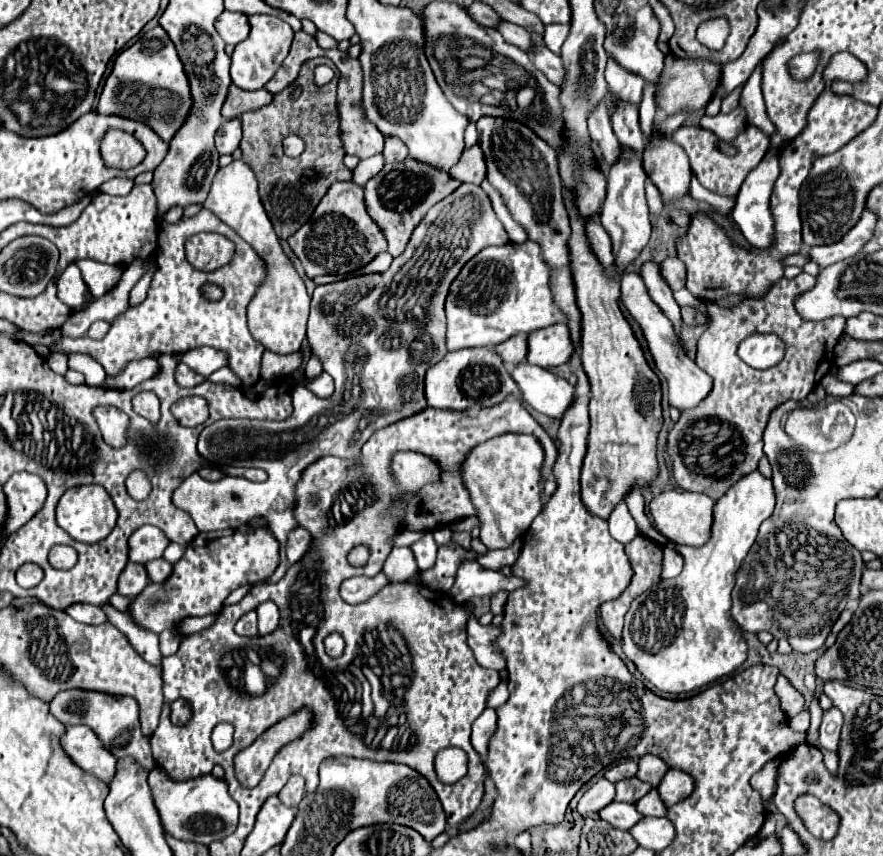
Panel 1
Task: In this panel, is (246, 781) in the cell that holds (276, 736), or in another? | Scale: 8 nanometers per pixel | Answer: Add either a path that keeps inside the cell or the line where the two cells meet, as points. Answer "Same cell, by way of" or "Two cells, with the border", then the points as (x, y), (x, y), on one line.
Same cell, by way of (260, 770)

